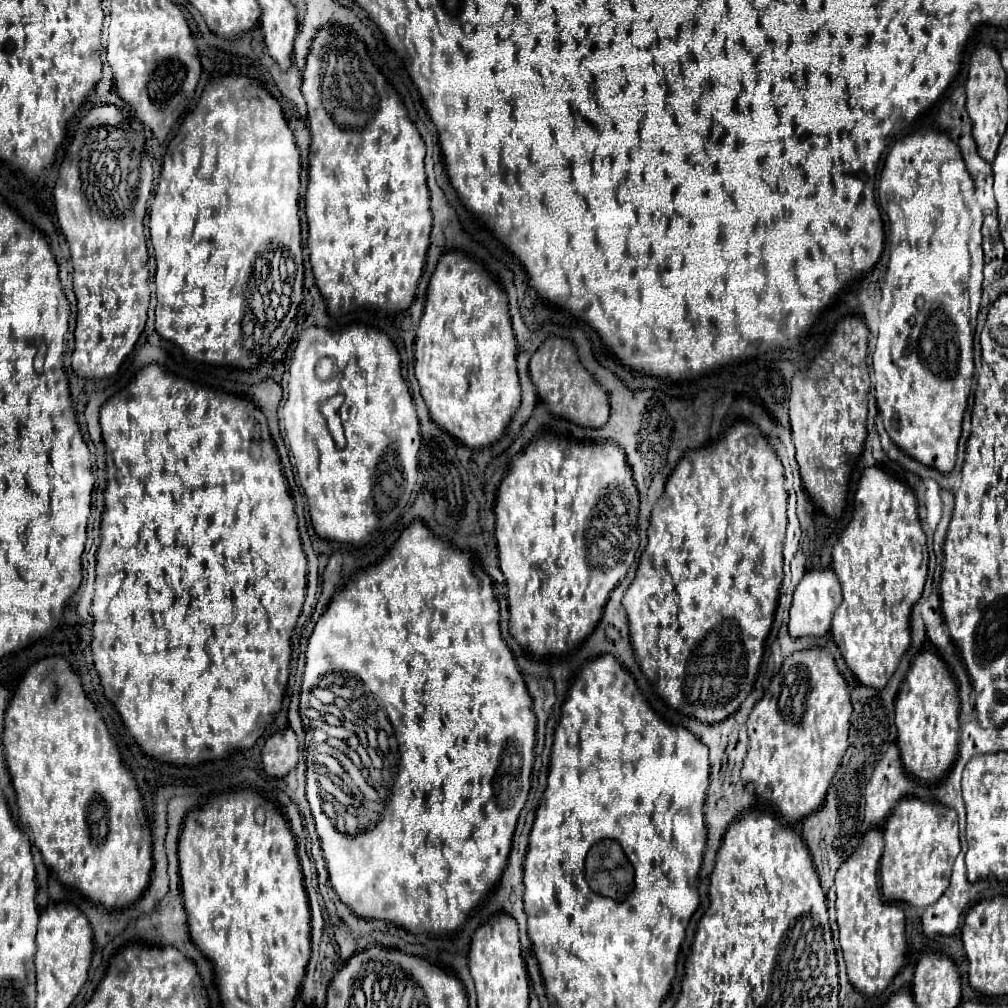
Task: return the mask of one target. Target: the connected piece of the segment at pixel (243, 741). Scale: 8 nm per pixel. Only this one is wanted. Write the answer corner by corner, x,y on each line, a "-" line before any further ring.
157,364
145,366
137,378
126,387
125,394
113,396
101,410
101,430
103,430
103,440
107,448
107,490
105,490
105,512
103,512
103,522
101,522
101,546
97,550
97,580
95,580
95,594
93,594
93,640
91,640
91,652
93,652
93,662
95,670
99,674
103,692
107,700
117,708
125,730
133,738
133,742
141,748
141,752
149,758
155,758
159,762
167,762
173,766
199,766
203,762
213,762
225,758
233,750
245,750
251,748
267,730
267,726
275,720
275,714
283,706
283,696
289,680
289,662
291,662
291,632
297,624
297,618
301,614
303,602
305,602
305,588
307,588
307,558
301,550
301,538
297,530
297,518
295,518
295,504
293,498
287,490
287,482
281,470
281,460
275,450
275,444
271,440
267,420
263,412
249,400
237,398
233,394
227,394
210,388
203,388
189,381
176,377
165,368

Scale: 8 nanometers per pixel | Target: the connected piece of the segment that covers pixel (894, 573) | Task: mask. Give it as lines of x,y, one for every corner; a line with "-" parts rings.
867,468
855,492
853,518
833,550
833,572
837,574
843,590
843,600
833,616
833,640
839,646
849,670
855,678
869,688
885,688
891,674
897,670
901,656
911,646
909,616
913,604
921,598
927,576
927,546
921,522
917,516
917,498
913,490
881,468

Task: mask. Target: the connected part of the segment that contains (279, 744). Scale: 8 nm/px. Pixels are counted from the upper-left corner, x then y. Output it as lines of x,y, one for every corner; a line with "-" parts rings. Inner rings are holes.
285,728
267,738
261,752
261,762
265,774
273,778
285,778
289,772
293,772
299,762
295,732
291,728

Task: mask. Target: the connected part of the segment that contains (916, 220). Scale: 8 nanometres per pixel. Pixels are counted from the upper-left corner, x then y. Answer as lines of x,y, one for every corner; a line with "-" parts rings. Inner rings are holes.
929,130
919,132
913,136
905,136
893,144
889,154
885,156
885,165
881,172
881,180
878,187
879,206
889,216
889,232
891,232
891,250
889,250
889,266
883,282
883,298
881,298
881,310
879,310
879,336
877,346
873,352
873,372
875,372
875,396
877,396
877,408
883,420
883,426
887,434
893,438
893,442
907,452
907,456
915,458
923,466
931,466
939,470
941,474
949,474
955,466
957,456
957,442
961,436
961,422
963,412
967,408
967,396
971,390
975,364
973,364
973,334
975,334
975,320
979,312
979,300
981,300
981,282
983,282
983,248
981,248
981,222
983,212
977,210
975,198
973,198
973,182
967,174
967,166
959,154
959,148
951,138
943,132

